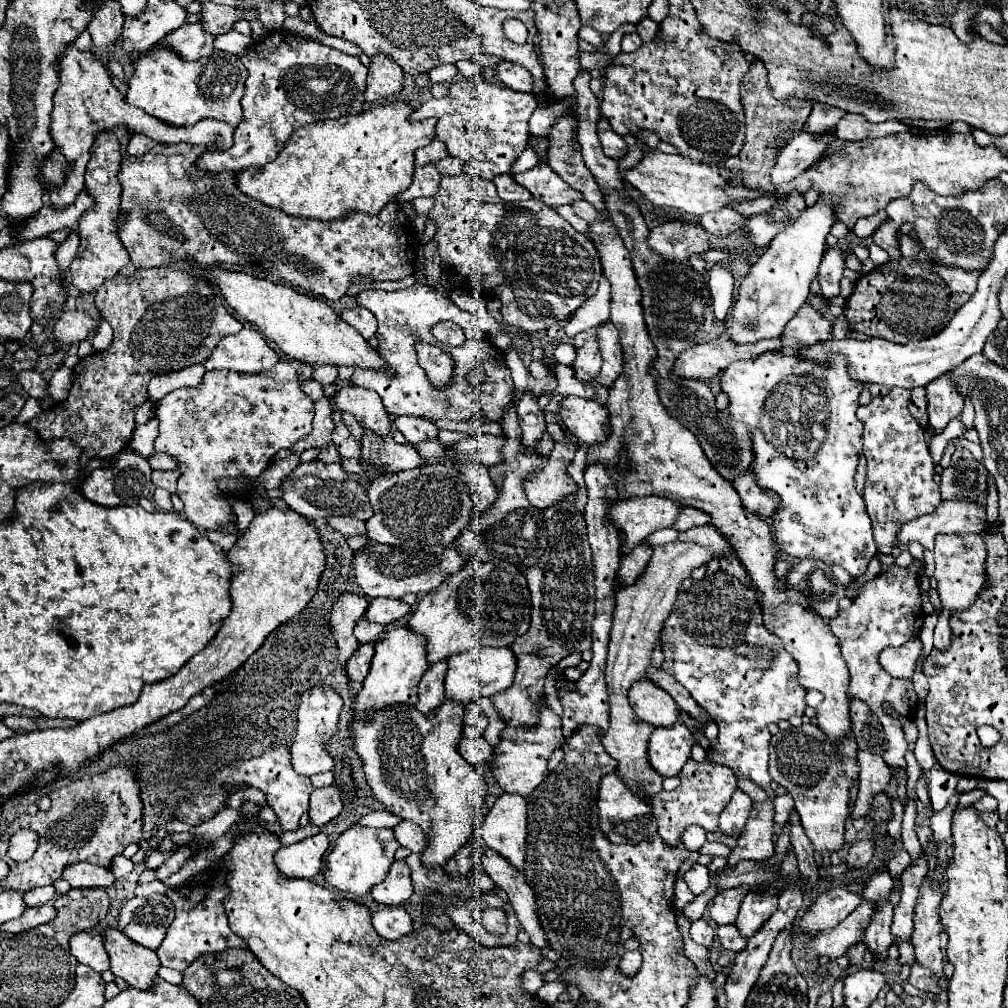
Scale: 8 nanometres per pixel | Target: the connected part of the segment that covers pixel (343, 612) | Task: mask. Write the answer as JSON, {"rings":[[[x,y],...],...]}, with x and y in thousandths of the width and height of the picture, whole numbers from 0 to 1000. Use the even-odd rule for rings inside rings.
{"rings":[[[338,590],[328,606],[328,622],[332,626],[336,642],[334,656],[338,662],[342,662],[346,652],[356,642],[350,624],[354,616],[362,610],[362,606],[364,606],[364,596],[358,590]]]}

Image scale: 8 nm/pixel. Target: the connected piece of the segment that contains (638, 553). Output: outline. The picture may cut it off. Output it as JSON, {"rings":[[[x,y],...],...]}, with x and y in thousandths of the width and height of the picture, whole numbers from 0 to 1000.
{"rings":[[[634,541],[634,543],[630,543],[624,551],[620,551],[618,555],[616,555],[616,564],[614,564],[614,574],[616,574],[616,580],[614,582],[618,582],[618,580],[624,580],[624,578],[630,578],[630,574],[636,570],[636,566],[642,563],[642,557],[644,557],[644,553],[646,553],[646,543],[644,541]]]}

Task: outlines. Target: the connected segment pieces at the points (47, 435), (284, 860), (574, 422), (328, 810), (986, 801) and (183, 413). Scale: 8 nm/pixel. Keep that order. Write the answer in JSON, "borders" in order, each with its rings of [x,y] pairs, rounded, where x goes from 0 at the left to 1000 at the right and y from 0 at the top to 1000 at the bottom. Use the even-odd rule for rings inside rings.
{"borders":[[[[176,265],[134,269],[130,275],[114,273],[104,277],[102,283],[94,289],[94,303],[98,305],[100,314],[106,316],[112,324],[112,340],[108,346],[80,356],[72,366],[72,384],[68,394],[63,400],[51,404],[51,408],[41,408],[35,416],[29,418],[29,424],[35,426],[43,438],[59,434],[72,436],[82,445],[82,463],[92,453],[110,453],[128,443],[134,426],[134,404],[146,398],[146,382],[152,372],[203,360],[217,336],[241,326],[241,322],[223,307],[221,297],[217,295],[215,287],[211,287],[211,283],[207,283],[201,275],[193,275]]],[[[316,826],[313,830],[301,832],[287,840],[279,840],[273,846],[273,858],[277,866],[285,872],[309,872],[316,866],[320,846],[324,842],[324,828]]],[[[564,392],[559,396],[555,410],[557,410],[561,424],[576,439],[582,439],[582,441],[600,439],[602,432],[606,430],[604,410],[592,398],[584,398],[578,394]]],[[[332,779],[313,783],[307,797],[307,814],[314,820],[324,818],[340,805],[338,785]]],[[[975,789],[971,795],[965,797],[969,805],[989,805],[989,793],[983,789]]],[[[277,358],[273,364],[263,366],[255,372],[247,370],[229,370],[229,368],[205,368],[201,372],[201,380],[195,384],[184,384],[170,388],[156,400],[154,412],[158,414],[158,434],[154,439],[154,447],[172,451],[178,455],[178,481],[176,491],[184,501],[186,515],[199,525],[215,525],[221,529],[233,529],[233,521],[229,519],[231,507],[225,497],[213,491],[215,475],[219,473],[235,473],[259,471],[273,449],[277,445],[287,445],[295,436],[301,436],[309,428],[311,416],[311,398],[303,394],[297,386],[297,374],[289,360]]]]}

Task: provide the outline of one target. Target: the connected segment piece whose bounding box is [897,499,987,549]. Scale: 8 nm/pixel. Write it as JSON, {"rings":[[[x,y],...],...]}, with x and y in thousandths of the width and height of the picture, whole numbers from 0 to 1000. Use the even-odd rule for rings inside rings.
{"rings":[[[938,495],[930,507],[898,519],[890,531],[890,541],[910,537],[918,545],[926,545],[932,529],[975,529],[977,523],[979,517],[975,501],[959,495]]]}

